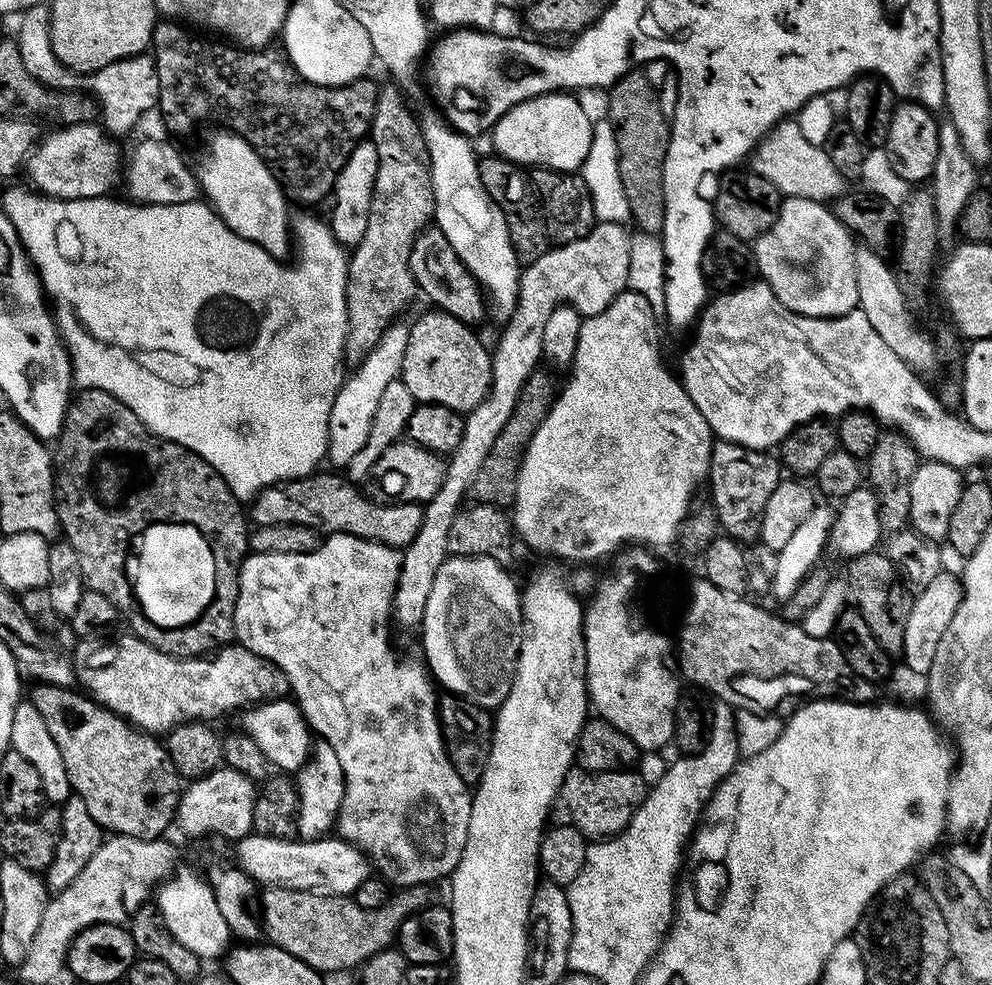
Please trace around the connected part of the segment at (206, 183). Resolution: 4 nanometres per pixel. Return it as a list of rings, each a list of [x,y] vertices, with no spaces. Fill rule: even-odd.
[[[216,130],[216,133],[209,138],[208,145],[201,150],[196,164],[194,160],[194,171],[196,181],[200,183],[203,199],[207,201],[212,211],[220,217],[220,221],[226,227],[234,230],[234,234],[238,234],[243,240],[249,240],[258,246],[262,246],[271,256],[287,257],[288,236],[290,240],[290,216],[288,220],[290,200],[280,181],[277,180],[276,175],[269,168],[268,163],[260,157],[254,146],[250,146],[250,142],[246,142],[233,132]]]

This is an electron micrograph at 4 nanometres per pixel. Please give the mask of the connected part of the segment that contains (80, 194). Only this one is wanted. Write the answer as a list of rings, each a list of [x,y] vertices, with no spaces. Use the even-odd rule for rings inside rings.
[[[85,123],[57,127],[48,137],[41,139],[32,149],[31,156],[26,161],[27,183],[35,191],[53,196],[56,200],[81,200],[95,196],[109,195],[112,187],[119,185],[122,180],[122,152],[115,139],[99,123]]]

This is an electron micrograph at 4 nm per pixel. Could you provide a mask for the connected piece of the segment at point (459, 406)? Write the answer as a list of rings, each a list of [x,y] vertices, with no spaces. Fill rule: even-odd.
[[[428,310],[408,329],[406,358],[402,358],[400,378],[417,404],[437,404],[467,414],[482,402],[492,385],[492,354],[475,336],[473,329],[449,312]]]

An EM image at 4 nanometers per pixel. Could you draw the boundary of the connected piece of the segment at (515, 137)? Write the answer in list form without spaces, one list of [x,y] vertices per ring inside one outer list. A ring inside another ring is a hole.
[[[549,94],[547,96],[535,96],[526,102],[516,104],[506,114],[500,116],[500,120],[490,129],[495,155],[516,164],[528,164],[527,166],[539,166],[552,168],[556,172],[571,172],[583,169],[586,154],[590,154],[590,142],[592,141],[593,117],[588,117],[588,112],[575,100],[572,94]]]

